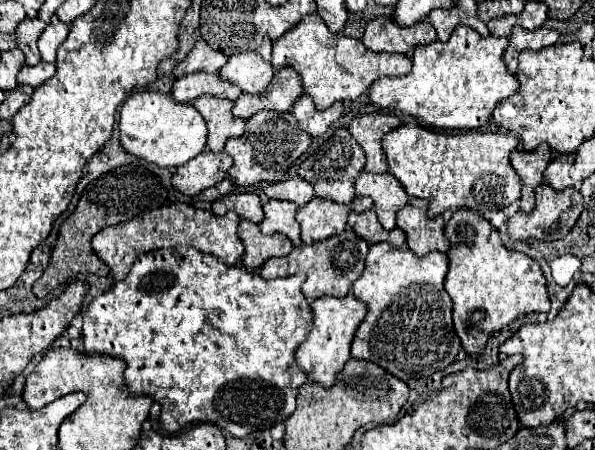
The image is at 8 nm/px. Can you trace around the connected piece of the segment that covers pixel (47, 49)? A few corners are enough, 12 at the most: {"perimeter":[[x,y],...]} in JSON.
{"perimeter":[[56,16],[38,40],[44,62],[56,60],[56,50],[70,28]]}

